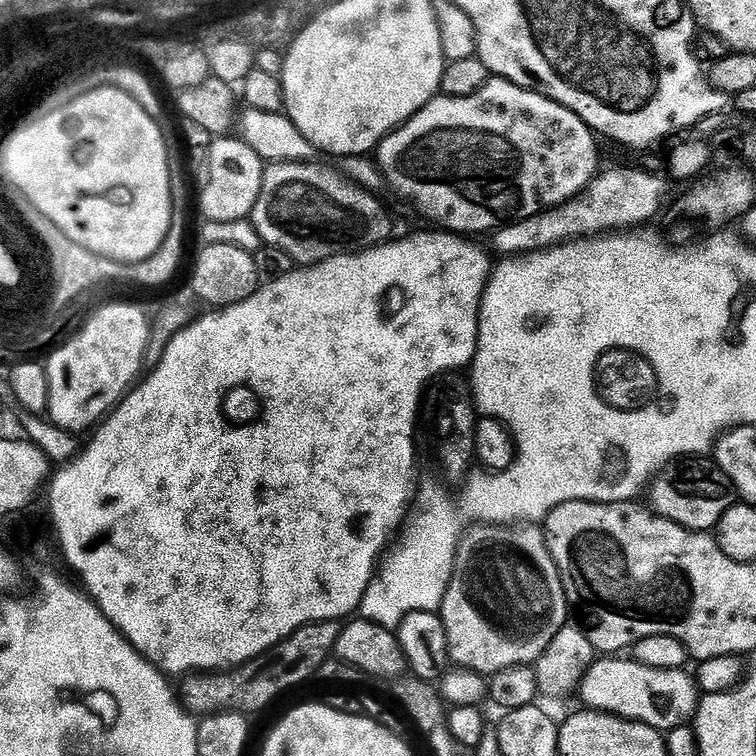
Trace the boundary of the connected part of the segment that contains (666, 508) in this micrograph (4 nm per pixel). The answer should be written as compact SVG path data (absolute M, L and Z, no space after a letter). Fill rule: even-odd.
M676 462L665 468L647 489L647 503L651 511L684 528L692 528L695 532L708 532L715 529L722 514L726 514L726 510L730 510L737 503L738 493L730 478L715 463L696 463L700 462Z

